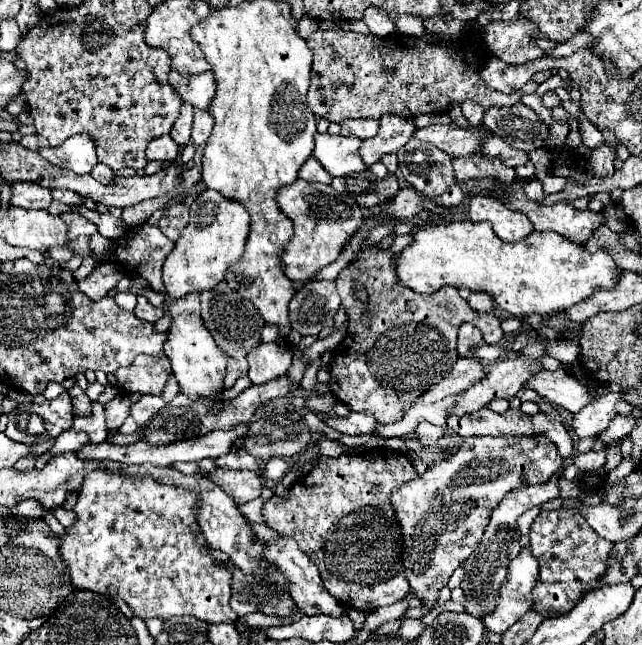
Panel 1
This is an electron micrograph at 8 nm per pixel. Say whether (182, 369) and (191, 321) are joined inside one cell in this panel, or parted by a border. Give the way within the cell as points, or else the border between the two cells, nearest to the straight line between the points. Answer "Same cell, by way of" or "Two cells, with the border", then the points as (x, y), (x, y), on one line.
Same cell, by way of (181, 363)

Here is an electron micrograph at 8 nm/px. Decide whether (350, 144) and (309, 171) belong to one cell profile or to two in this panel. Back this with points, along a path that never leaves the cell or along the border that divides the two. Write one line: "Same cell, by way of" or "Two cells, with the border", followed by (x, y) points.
Two cells, with the border (312, 156), (319, 163), (321, 163), (321, 165), (325, 168), (325, 171), (327, 171), (328, 174), (331, 174), (334, 178)

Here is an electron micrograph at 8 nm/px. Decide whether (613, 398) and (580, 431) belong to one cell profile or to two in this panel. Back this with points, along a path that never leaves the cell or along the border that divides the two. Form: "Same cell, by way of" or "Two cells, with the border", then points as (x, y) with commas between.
Same cell, by way of (597, 416)

